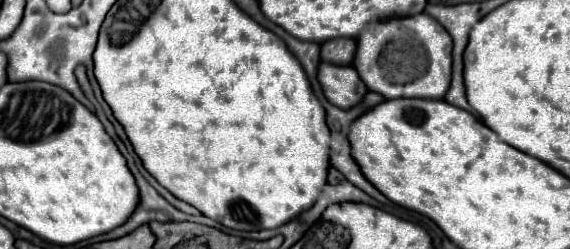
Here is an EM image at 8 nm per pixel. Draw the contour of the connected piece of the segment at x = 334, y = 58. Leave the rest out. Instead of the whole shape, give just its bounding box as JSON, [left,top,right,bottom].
[321,38,355,64]

